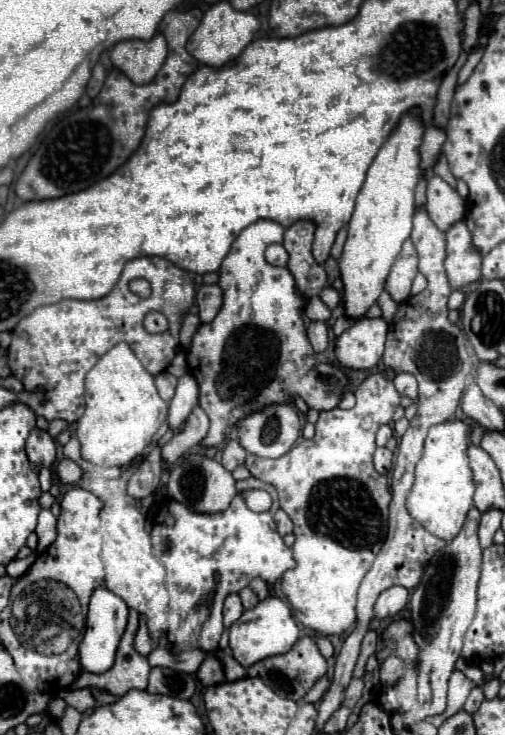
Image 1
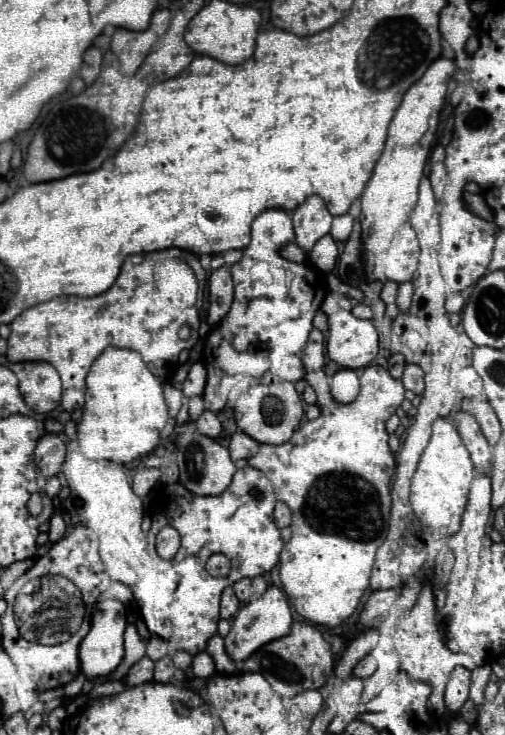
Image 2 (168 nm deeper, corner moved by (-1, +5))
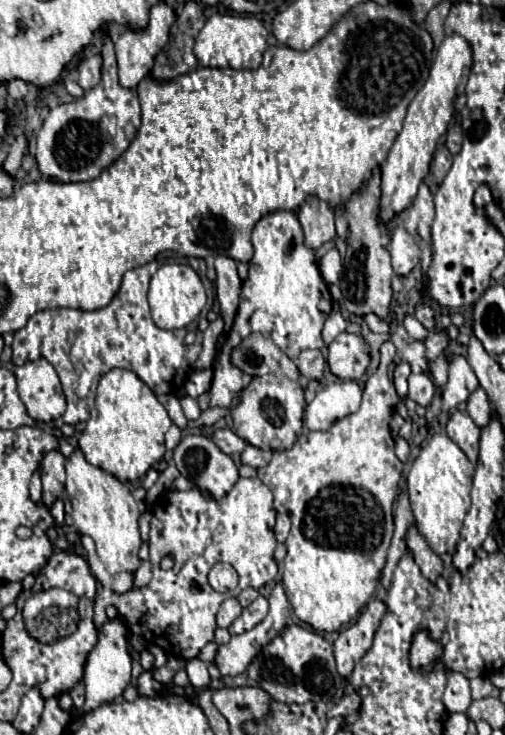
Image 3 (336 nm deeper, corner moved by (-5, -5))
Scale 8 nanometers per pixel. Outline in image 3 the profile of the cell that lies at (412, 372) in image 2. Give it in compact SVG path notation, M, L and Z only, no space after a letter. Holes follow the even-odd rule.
M425 373L409 375L409 395L407 395L409 399L413 399L417 405L427 407L431 403L433 395L435 395L435 385L429 375L425 375Z

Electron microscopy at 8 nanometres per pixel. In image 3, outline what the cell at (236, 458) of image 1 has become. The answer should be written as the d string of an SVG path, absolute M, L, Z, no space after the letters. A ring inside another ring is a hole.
M247 445L245 451L241 453L241 463L249 465L249 467L255 467L255 469L265 467L269 463L269 459L271 459L271 451L269 449L263 451L263 449L257 449L253 445Z

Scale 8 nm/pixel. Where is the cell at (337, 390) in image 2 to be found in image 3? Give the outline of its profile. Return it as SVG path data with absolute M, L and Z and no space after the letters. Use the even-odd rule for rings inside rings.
M337 381L323 387L307 405L303 423L311 431L329 429L335 421L355 413L361 405L361 387L355 381Z

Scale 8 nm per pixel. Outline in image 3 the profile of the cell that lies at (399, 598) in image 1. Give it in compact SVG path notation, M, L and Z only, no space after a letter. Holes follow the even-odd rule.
M371 599L361 611L357 623L339 633L333 643L333 653L337 671L343 677L351 675L355 663L365 655L365 651L369 651L369 647L373 645L373 635L377 633L377 627L383 617L385 601Z

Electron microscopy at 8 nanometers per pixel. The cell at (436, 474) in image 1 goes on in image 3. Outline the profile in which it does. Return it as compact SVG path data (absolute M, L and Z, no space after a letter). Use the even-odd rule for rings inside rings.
M433 433L427 437L421 453L409 469L407 491L417 529L433 549L441 551L445 547L443 553L453 555L461 537L459 531L463 527L463 519L471 507L471 487L473 463L465 457L465 453L445 433Z

